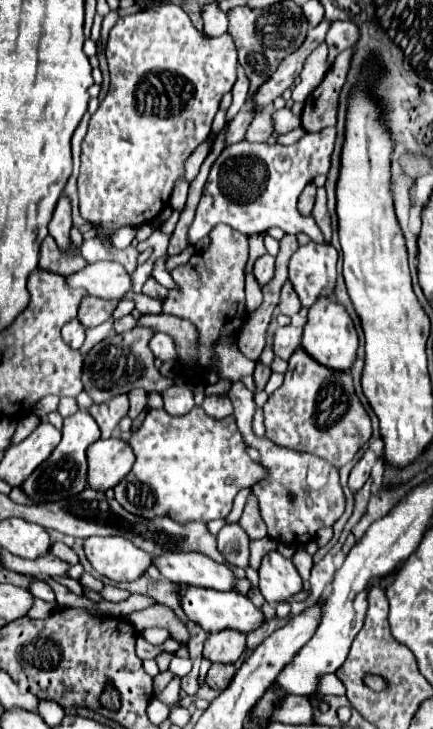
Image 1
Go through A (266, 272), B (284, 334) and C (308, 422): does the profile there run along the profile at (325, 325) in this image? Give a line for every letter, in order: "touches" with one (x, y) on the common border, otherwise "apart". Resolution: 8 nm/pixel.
A: apart
B: touches (301, 337)
C: touches (321, 364)

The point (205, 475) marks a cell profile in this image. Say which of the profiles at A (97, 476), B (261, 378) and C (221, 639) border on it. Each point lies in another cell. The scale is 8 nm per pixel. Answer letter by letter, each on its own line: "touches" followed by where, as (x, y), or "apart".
A: touches (131, 466)
B: apart
C: apart

